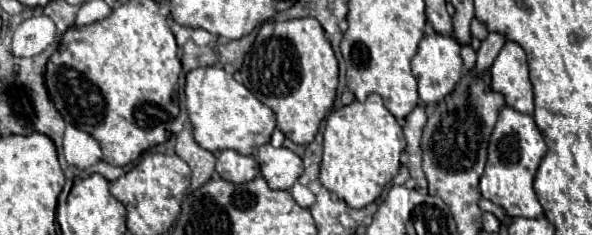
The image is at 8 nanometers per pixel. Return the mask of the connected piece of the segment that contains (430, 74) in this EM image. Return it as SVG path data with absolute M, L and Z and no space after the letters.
M424 36L416 56L412 58L412 74L418 80L418 94L424 104L442 102L450 92L454 92L460 76L462 76L462 58L460 58L460 44L452 36Z

